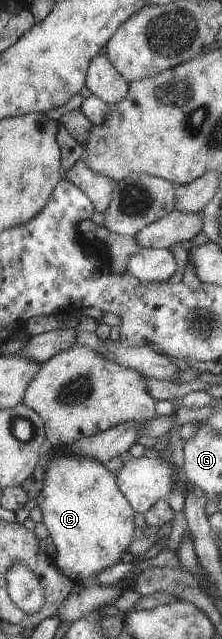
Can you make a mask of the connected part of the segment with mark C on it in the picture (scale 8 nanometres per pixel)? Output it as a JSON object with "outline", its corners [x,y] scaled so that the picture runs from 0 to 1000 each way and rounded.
{"outline":[[[270,710],[234,717],[225,726],[207,729],[203,748],[203,761],[158,782],[180,798],[189,818],[216,829],[248,858],[243,883],[261,886],[279,901],[324,906],[329,911],[419,909],[432,897],[514,883],[514,873],[532,879],[541,867],[595,848],[599,795],[577,792],[581,786],[527,761],[514,742],[477,736],[464,726],[423,717],[387,717],[387,714],[333,717],[333,710]]]}

